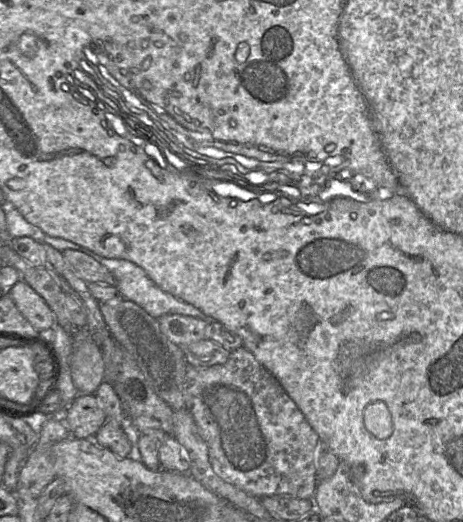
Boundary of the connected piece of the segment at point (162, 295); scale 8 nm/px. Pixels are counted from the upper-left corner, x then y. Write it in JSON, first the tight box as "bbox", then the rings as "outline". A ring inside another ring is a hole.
{"bbox":[43,234,208,319],"outline":[[[46,234],[44,236],[43,243],[52,246],[53,248],[55,248],[60,252],[67,249],[77,250],[94,258],[96,261],[98,261],[104,267],[106,267],[114,276],[115,278],[114,286],[119,292],[119,296],[136,303],[141,308],[143,308],[148,314],[150,314],[152,317],[156,319],[166,314],[180,314],[200,319],[208,319],[201,310],[199,310],[192,304],[177,299],[174,295],[170,294],[169,292],[159,287],[149,277],[146,271],[134,262],[124,259],[105,258],[86,247],[80,246],[76,243],[73,243],[71,241],[62,238],[51,237]]]}

